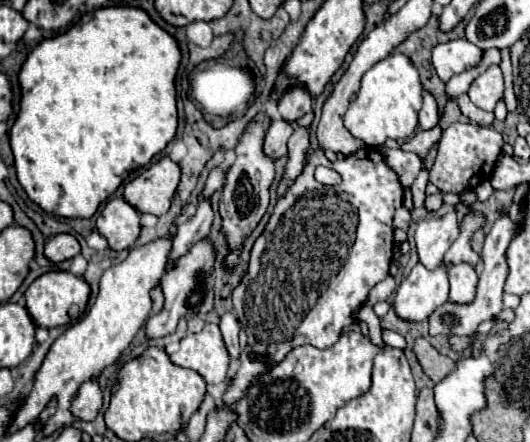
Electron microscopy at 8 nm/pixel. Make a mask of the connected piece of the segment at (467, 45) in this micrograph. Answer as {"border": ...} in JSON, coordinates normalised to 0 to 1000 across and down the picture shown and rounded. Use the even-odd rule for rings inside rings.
{"border":[[[853,90],[842,100],[826,100],[815,113],[815,149],[834,186],[845,186],[857,167],[894,154],[906,140],[906,127],[913,127],[913,113],[898,109],[891,95]]]}

